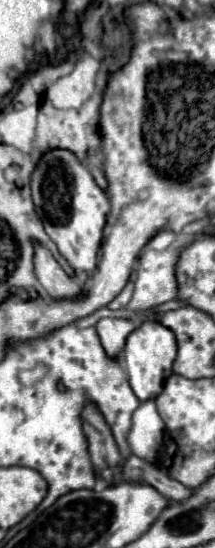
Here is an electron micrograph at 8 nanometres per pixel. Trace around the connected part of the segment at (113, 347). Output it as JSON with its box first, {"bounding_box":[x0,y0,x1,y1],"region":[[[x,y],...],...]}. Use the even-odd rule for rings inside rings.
{"bounding_box":[96,317,142,359],"region":[[[106,317],[96,323],[96,331],[100,337],[100,343],[110,359],[118,359],[124,351],[126,339],[132,331],[136,331],[142,325],[142,321],[124,319],[124,317]]]}

